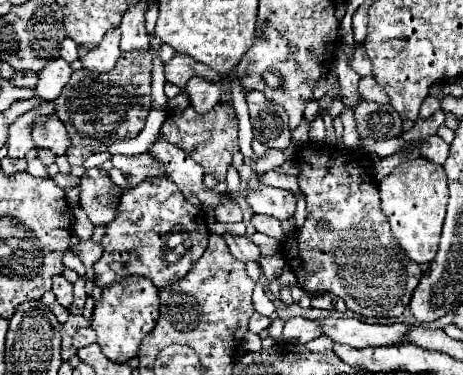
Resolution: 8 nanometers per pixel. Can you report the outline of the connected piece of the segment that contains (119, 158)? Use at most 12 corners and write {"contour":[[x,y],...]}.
{"contour":[[148,152],[138,156],[116,154],[112,164],[128,186],[148,178],[166,178]]}

